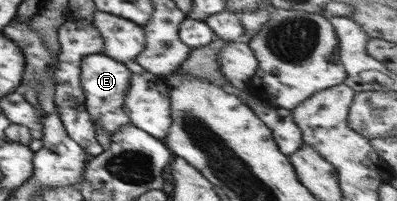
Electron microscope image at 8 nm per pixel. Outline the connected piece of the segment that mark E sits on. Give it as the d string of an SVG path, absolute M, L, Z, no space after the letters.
M90 54L84 56L81 62L80 85L86 98L87 112L93 118L93 124L103 127L110 136L119 130L120 126L131 125L130 119L124 111L124 100L130 85L132 73L125 64L113 60L107 54Z

